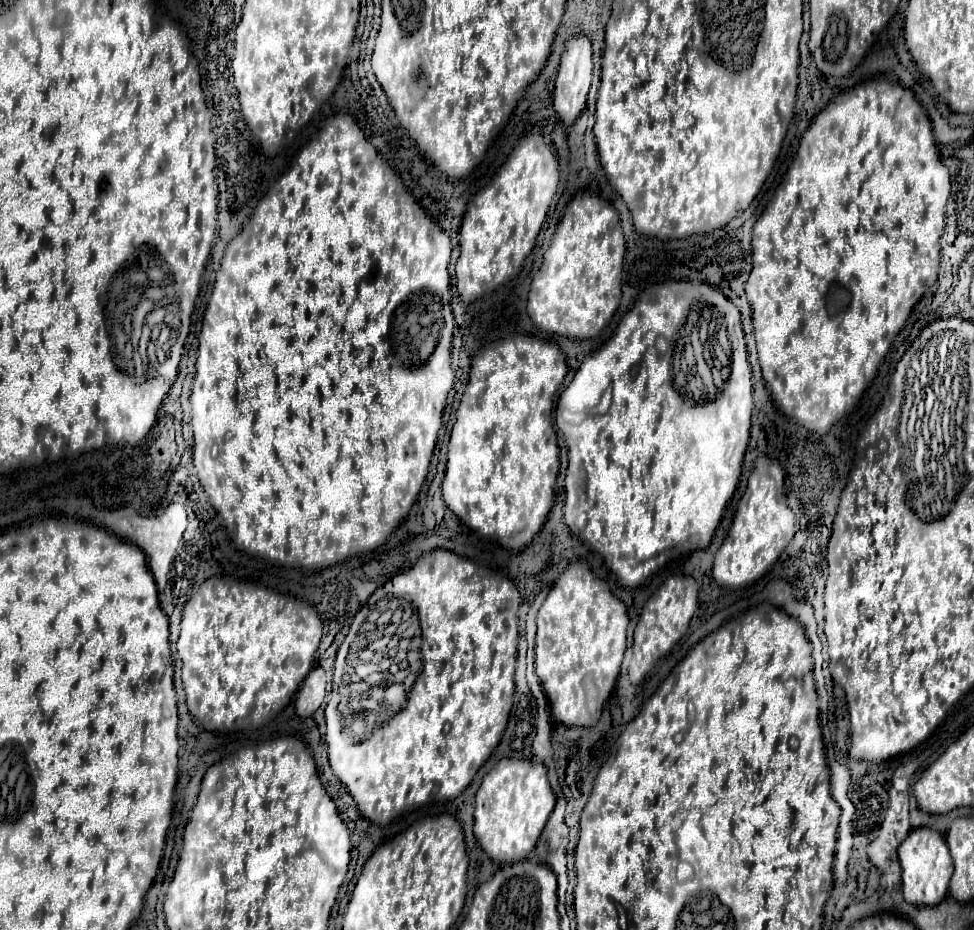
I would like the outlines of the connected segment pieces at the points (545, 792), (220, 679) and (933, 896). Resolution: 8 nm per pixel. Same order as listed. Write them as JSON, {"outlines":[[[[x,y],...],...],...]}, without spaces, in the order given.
{"outlines":[[[[501,759],[481,781],[475,795],[473,835],[483,851],[499,863],[525,859],[535,847],[551,811],[555,795],[549,787],[547,767],[535,759]]],[[[221,575],[209,577],[199,589],[197,593],[185,603],[183,609],[183,619],[181,619],[181,635],[177,641],[177,649],[183,661],[183,689],[187,695],[187,707],[189,713],[201,721],[201,725],[207,731],[243,731],[243,729],[257,729],[259,725],[263,725],[265,721],[269,721],[271,717],[275,717],[289,701],[295,696],[295,692],[299,689],[299,683],[305,679],[305,675],[311,671],[313,665],[313,655],[319,647],[321,641],[321,619],[319,615],[315,615],[315,607],[311,603],[305,603],[303,599],[295,599],[289,595],[277,595],[277,591],[269,591],[269,587],[265,587],[257,582],[244,579],[225,579]]],[[[933,827],[913,829],[905,843],[899,847],[899,861],[903,869],[903,897],[913,905],[935,905],[939,903],[949,889],[949,879],[953,873],[953,861],[949,855],[949,845],[945,837]]]]}

